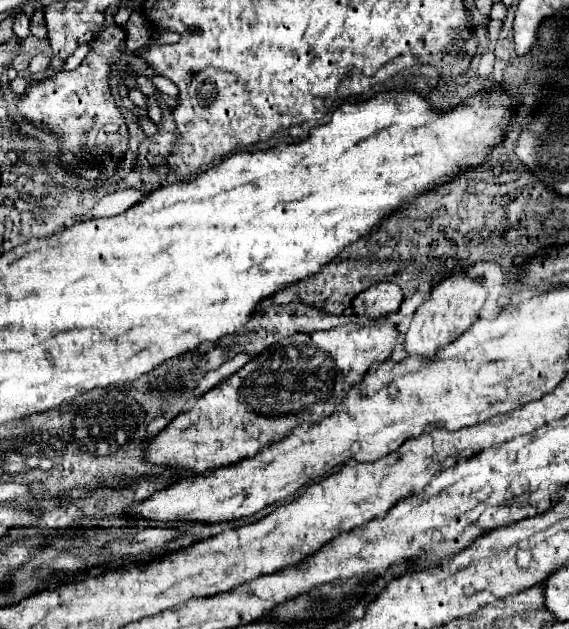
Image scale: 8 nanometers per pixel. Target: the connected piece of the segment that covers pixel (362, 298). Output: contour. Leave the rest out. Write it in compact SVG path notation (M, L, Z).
M378 282L378 284L372 284L368 290L360 292L354 298L352 308L360 316L376 320L376 318L382 318L384 314L396 312L400 308L402 300L404 300L404 294L398 284Z

